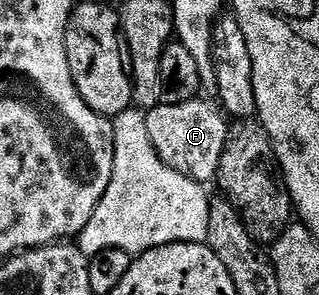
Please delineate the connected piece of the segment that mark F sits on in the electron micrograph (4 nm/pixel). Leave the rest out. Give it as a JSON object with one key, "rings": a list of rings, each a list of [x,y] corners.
{"rings":[[[198,97],[187,103],[159,104],[146,112],[145,122],[152,146],[171,168],[204,185],[216,178],[228,137],[229,121],[214,100]]]}

